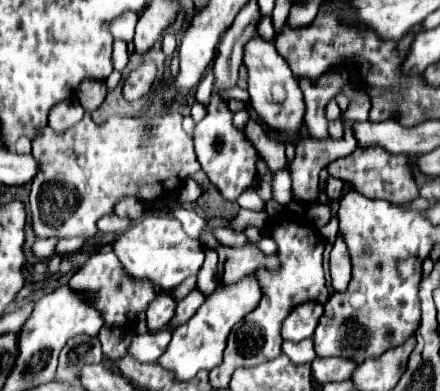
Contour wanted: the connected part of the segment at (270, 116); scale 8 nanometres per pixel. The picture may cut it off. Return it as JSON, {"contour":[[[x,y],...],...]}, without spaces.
{"contour":[[[255,36],[245,44],[245,66],[249,70],[249,94],[251,94],[251,106],[259,114],[259,118],[275,130],[283,130],[287,134],[297,134],[303,126],[303,114],[305,114],[305,102],[303,92],[299,88],[297,78],[289,70],[289,64],[281,54],[277,54],[275,44],[261,40]]]}

